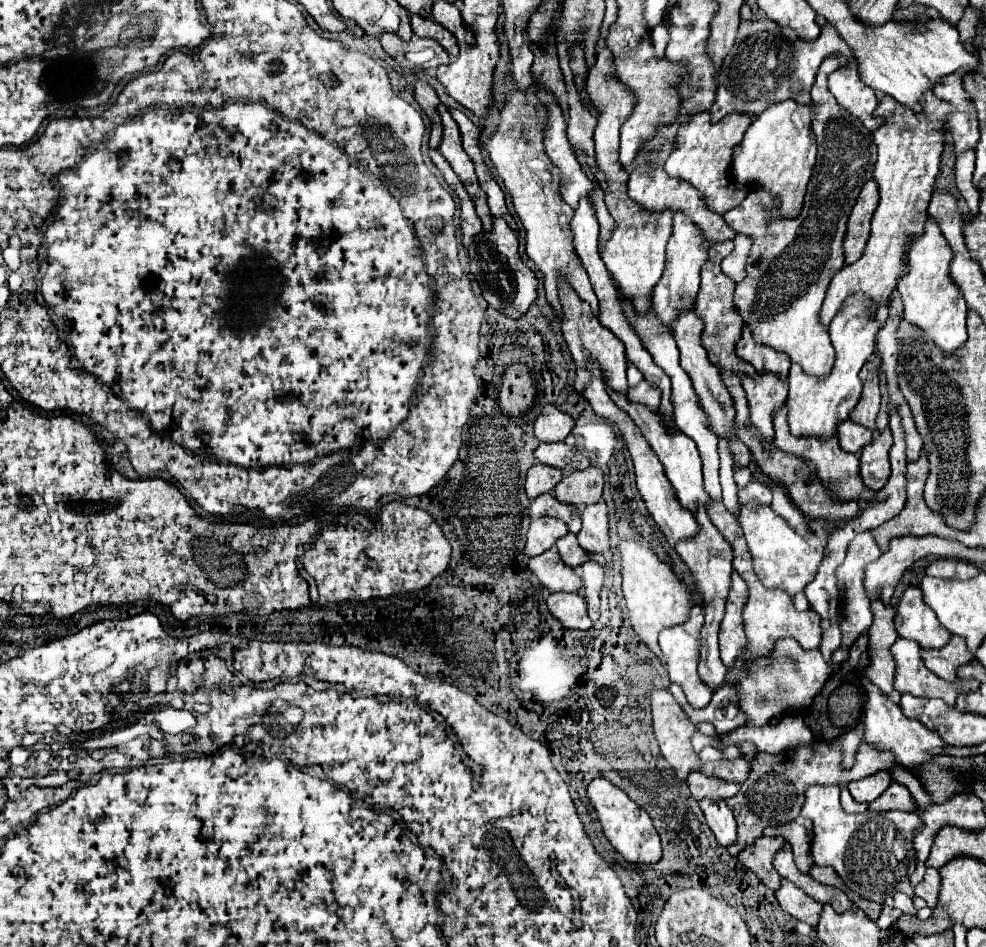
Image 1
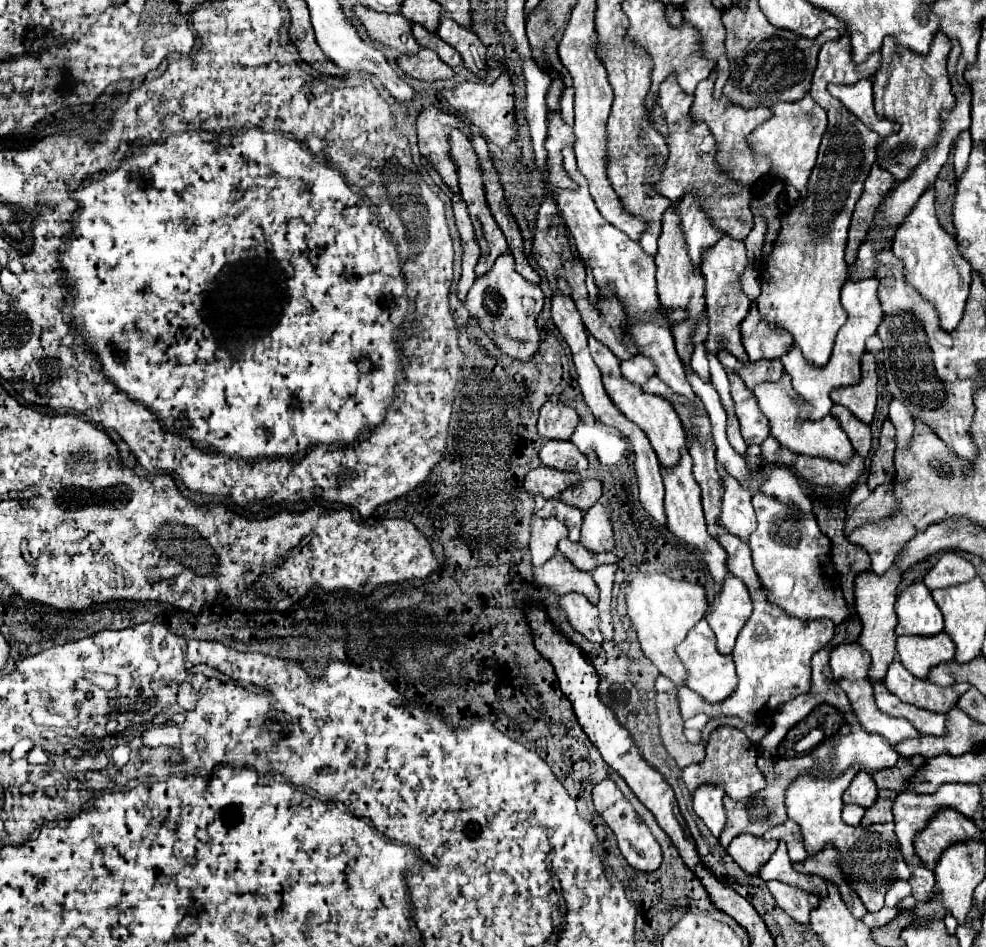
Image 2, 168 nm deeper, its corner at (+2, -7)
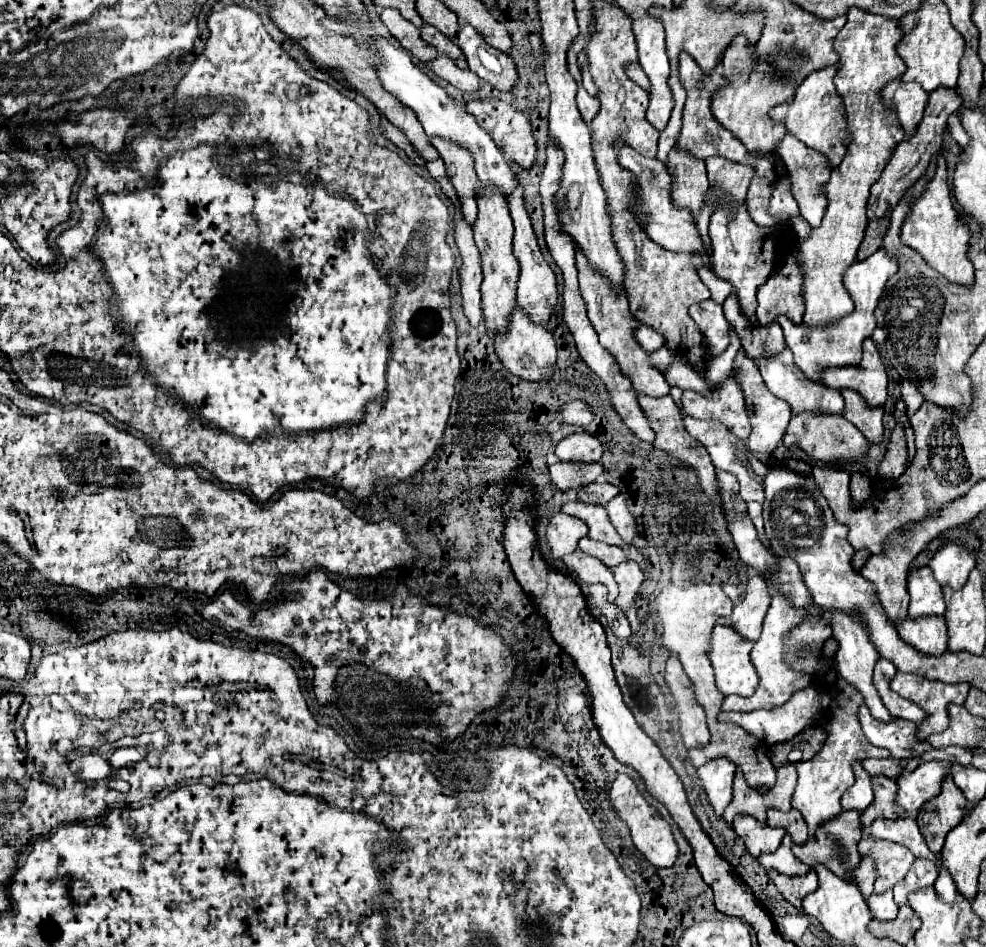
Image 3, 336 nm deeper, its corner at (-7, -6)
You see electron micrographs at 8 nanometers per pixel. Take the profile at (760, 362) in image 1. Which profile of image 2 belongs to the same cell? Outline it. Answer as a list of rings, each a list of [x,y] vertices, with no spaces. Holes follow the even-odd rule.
[[[757,300],[751,302],[751,310],[741,324],[741,334],[743,334],[743,346],[751,362],[763,358],[765,360],[781,358],[783,352],[787,352],[787,348],[791,348],[793,344],[793,336],[787,330],[777,328],[775,324],[763,320],[763,316],[757,310]]]

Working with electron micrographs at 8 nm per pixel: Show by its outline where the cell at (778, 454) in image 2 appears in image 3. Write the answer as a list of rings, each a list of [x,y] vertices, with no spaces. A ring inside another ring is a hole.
[[[814,413],[796,415],[790,419],[786,433],[794,435],[796,447],[802,449],[806,455],[818,461],[832,463],[832,465],[836,465],[838,461],[860,461],[868,453],[868,441],[844,417],[824,417],[824,415],[814,415]]]

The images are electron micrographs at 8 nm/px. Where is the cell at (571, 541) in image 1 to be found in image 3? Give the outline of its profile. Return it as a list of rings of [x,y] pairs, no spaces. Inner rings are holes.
[[[588,537],[580,539],[578,543],[578,549],[586,555],[592,555],[596,559],[600,559],[606,567],[616,567],[624,561],[628,561],[628,555],[622,547],[616,547],[616,545],[606,545],[606,543],[598,543],[598,541],[592,541]]]

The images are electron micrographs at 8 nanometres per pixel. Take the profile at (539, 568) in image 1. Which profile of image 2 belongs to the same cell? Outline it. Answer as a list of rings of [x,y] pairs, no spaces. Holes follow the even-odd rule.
[[[557,552],[541,568],[535,568],[535,580],[559,596],[565,592],[583,592],[591,604],[599,602],[599,588],[591,572],[575,568],[561,552]]]

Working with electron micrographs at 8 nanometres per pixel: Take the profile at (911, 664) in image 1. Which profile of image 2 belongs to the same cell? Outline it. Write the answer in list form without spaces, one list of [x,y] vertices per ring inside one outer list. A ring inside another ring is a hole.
[[[897,658],[889,664],[883,684],[901,702],[913,704],[929,712],[949,712],[957,704],[959,696],[969,690],[969,684],[955,684],[943,688],[927,680],[919,680],[911,676],[911,672],[907,672],[907,668],[903,668],[903,664]]]

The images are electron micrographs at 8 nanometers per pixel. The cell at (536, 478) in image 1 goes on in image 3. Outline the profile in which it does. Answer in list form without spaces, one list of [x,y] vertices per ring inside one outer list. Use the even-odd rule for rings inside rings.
[[[554,463],[550,467],[550,479],[560,491],[578,489],[582,485],[594,483],[602,475],[600,463]]]

